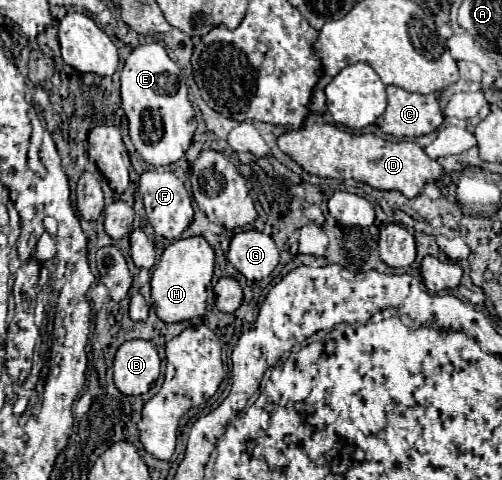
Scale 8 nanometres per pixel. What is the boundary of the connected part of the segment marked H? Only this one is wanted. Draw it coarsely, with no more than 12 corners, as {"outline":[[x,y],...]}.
{"outline":[[202,236],[172,242],[152,272],[160,320],[206,312],[214,250]]}

